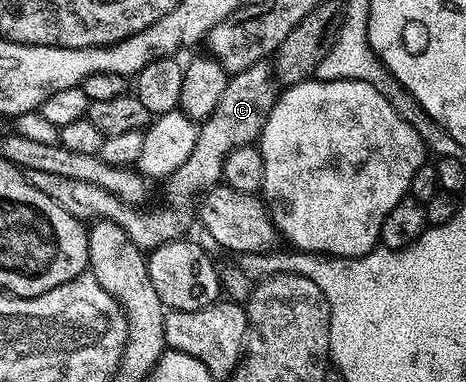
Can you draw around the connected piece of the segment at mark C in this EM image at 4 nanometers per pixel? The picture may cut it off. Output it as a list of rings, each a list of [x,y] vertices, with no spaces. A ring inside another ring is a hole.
[[[268,61],[251,64],[251,68],[230,77],[227,88],[223,88],[223,97],[220,98],[219,104],[215,104],[215,112],[211,112],[211,116],[200,123],[197,143],[191,156],[187,156],[185,163],[175,168],[175,172],[169,175],[164,183],[173,210],[161,210],[158,214],[141,214],[145,212],[126,206],[103,188],[87,184],[83,180],[67,180],[67,176],[54,176],[52,172],[29,169],[24,171],[25,179],[79,219],[104,220],[119,224],[139,249],[148,252],[184,235],[181,233],[189,222],[189,205],[192,202],[194,205],[195,195],[210,190],[222,181],[221,169],[227,154],[240,146],[252,146],[260,139],[261,129],[267,124],[271,108],[276,104],[278,97],[279,83]]]

